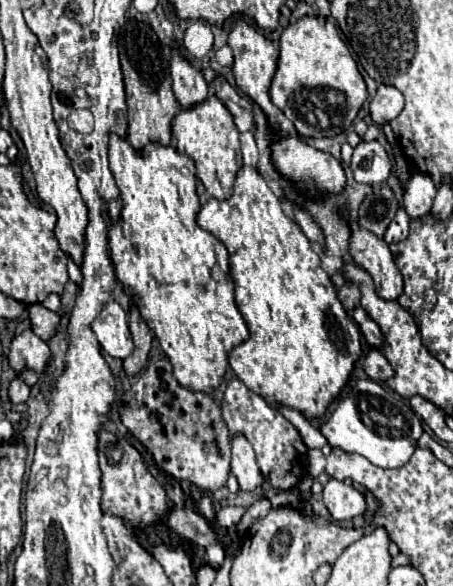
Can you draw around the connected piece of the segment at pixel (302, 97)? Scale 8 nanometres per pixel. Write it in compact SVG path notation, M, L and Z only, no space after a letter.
M304 16L284 28L270 100L294 124L298 134L322 138L346 132L366 98L368 90L358 66L332 22L322 16Z

